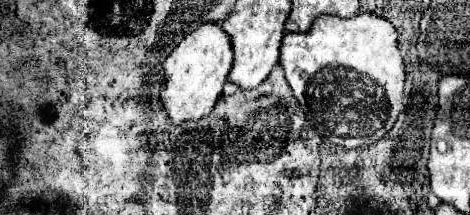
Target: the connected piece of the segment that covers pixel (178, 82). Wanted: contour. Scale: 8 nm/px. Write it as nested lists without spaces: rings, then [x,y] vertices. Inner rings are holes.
[[[205,22],[189,36],[185,36],[181,44],[171,52],[171,56],[163,62],[165,90],[161,92],[161,98],[171,122],[181,124],[183,120],[199,120],[203,116],[209,116],[223,92],[231,64],[233,48],[229,44],[229,34],[221,28],[219,22]]]

